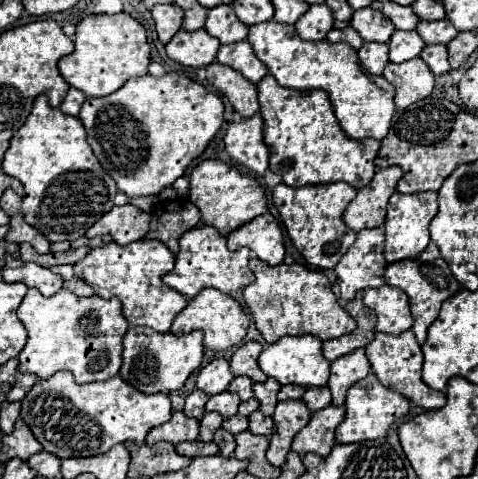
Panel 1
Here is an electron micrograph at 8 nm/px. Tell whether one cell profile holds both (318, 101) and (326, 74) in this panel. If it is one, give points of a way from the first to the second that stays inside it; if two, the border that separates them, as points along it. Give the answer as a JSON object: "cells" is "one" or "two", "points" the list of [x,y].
{"cells":"two","points":[[270,74],[281,87],[286,87],[287,89],[322,89],[326,91],[341,129],[345,131],[347,137],[357,140]]}

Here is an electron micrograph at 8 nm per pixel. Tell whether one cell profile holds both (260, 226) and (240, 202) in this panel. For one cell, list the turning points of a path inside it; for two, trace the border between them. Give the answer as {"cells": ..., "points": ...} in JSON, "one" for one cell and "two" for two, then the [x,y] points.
{"cells":"two","points":[[226,237],[237,227],[241,228],[241,225],[249,223],[255,217],[264,215],[270,210]]}

